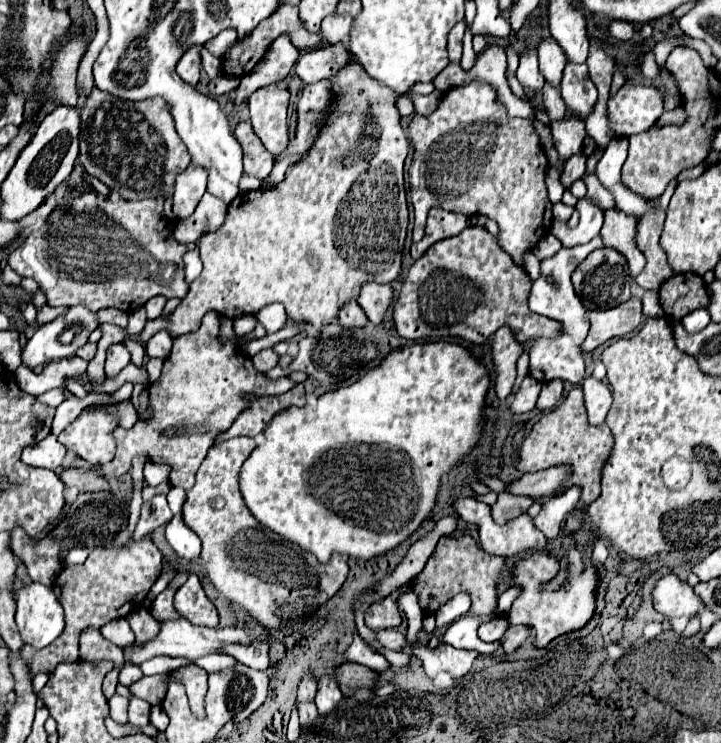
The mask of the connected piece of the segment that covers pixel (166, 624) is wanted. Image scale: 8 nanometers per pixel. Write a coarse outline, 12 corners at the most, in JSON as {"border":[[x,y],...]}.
{"border":[[160,620],[146,644],[124,648],[124,662],[154,656],[200,658],[252,638],[242,628]]}

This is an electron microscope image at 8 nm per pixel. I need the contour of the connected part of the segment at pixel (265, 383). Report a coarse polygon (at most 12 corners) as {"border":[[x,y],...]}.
{"border":[[216,312],[174,338],[150,386],[146,424],[114,430],[104,476],[142,454],[190,490],[202,458],[244,396],[270,380],[220,338]]}

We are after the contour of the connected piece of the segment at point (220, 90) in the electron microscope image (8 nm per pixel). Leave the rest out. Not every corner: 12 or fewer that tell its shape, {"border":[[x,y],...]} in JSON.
{"border":[[226,76],[208,82],[210,96],[220,96],[236,90],[238,78]]}

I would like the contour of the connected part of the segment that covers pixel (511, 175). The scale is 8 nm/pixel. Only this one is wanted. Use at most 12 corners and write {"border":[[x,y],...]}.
{"border":[[482,80],[410,122],[412,242],[432,206],[496,220],[518,266],[552,226],[530,120]]}

